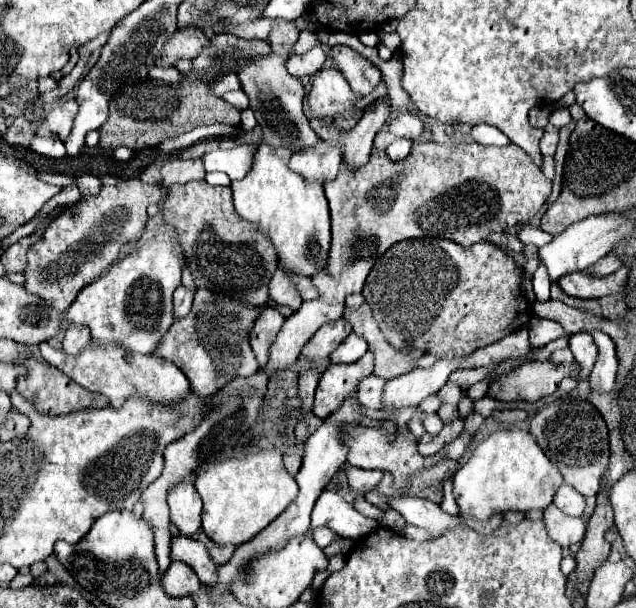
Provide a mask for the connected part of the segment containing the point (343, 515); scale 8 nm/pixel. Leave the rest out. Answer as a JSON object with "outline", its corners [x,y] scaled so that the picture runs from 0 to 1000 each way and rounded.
{"outline":[[[514,804],[502,814],[489,847],[489,870],[508,863],[549,887],[574,883],[596,867],[586,854],[571,850],[564,840],[558,840],[558,834],[549,831],[539,817]]]}

